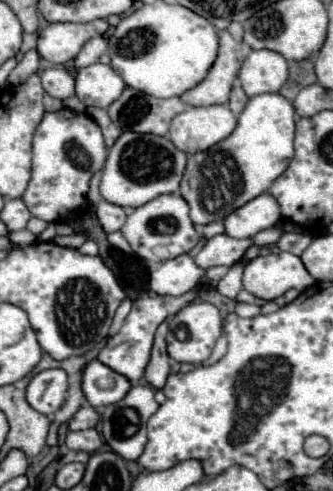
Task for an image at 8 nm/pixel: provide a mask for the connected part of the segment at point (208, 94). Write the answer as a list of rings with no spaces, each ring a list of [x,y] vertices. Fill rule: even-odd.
[[[220,30],[218,38],[220,48],[210,72],[198,86],[180,96],[188,106],[214,106],[228,102],[230,88],[238,74],[238,68],[242,66],[244,54],[240,42],[236,42],[226,30]]]

